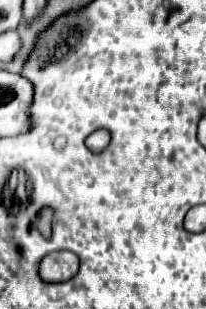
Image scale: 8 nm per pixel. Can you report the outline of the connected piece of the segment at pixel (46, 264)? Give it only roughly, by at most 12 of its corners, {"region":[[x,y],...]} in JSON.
{"region":[[52,252],[40,262],[46,282],[64,282],[78,272],[74,252]]}

